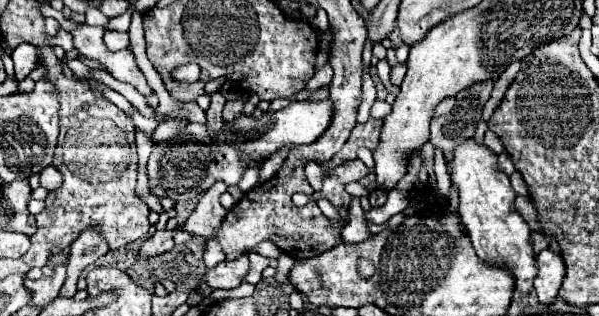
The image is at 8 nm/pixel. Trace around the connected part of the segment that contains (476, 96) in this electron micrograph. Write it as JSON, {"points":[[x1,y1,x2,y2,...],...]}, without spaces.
{"points":[[487,79,457,93,457,103,453,111,431,121,429,141,447,155,457,145,457,141,475,135,475,127,481,121,481,111,485,101,491,97,493,85,495,81]]}

